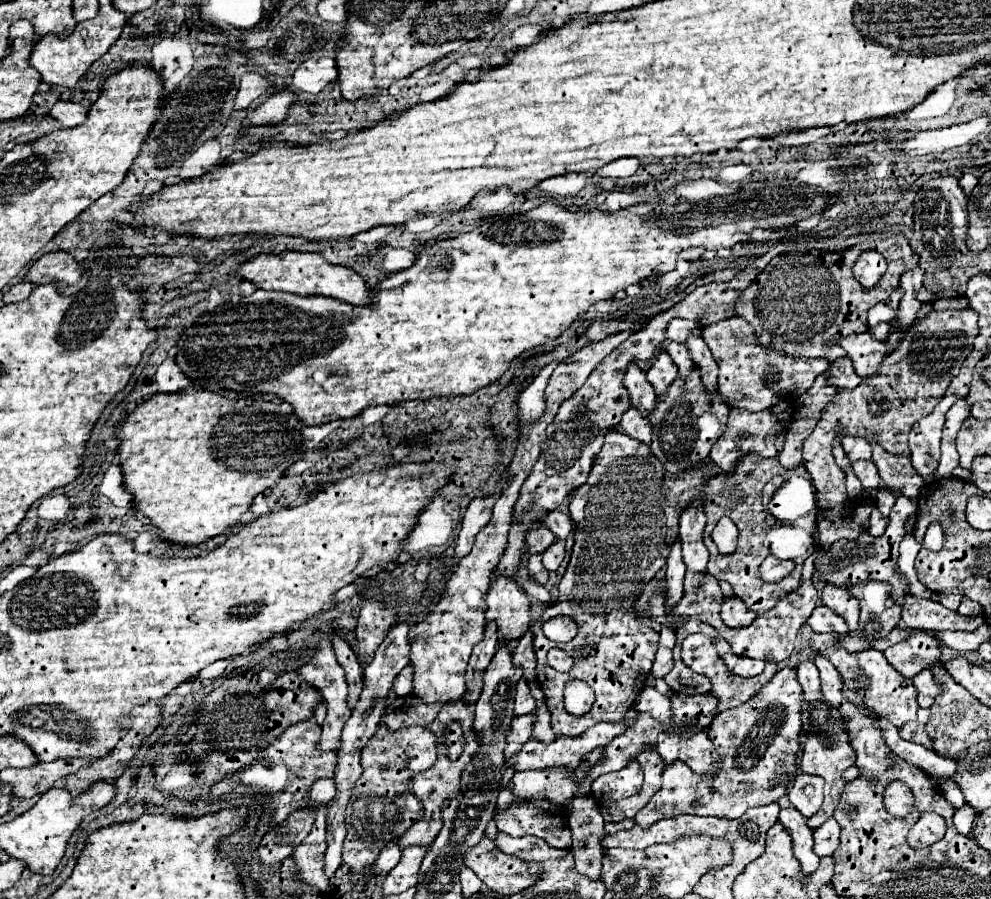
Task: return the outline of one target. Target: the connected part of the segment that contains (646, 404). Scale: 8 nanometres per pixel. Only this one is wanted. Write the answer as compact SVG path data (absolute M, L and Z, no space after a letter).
M630 365L624 377L624 387L628 387L628 397L634 409L642 413L642 417L648 417L656 405L656 395L652 385L648 383L644 371L638 365Z

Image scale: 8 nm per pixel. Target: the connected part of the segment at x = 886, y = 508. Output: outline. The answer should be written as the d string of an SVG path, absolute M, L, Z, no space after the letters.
M878 489L878 493L876 493L876 507L878 507L878 511L882 513L882 515L888 515L890 511L892 511L892 505L896 503L896 495L890 495L888 493L888 489Z

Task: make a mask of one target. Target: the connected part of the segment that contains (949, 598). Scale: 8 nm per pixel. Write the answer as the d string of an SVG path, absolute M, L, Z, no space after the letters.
M938 594L938 602L944 605L946 608L957 611L961 603L962 595L960 594Z

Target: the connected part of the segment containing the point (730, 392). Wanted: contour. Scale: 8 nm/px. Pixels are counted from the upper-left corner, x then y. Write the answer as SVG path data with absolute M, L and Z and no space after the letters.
M732 317L704 327L704 341L712 351L720 375L718 375L718 393L730 407L742 407L748 411L762 411L778 403L778 399L798 398L806 393L814 379L828 369L826 359L796 359L784 357L776 351L764 349L754 335L754 329L742 317Z

